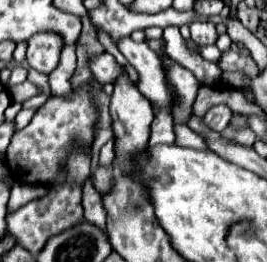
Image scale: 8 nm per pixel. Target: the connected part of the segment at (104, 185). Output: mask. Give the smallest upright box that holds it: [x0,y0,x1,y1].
[93,167,111,193]

